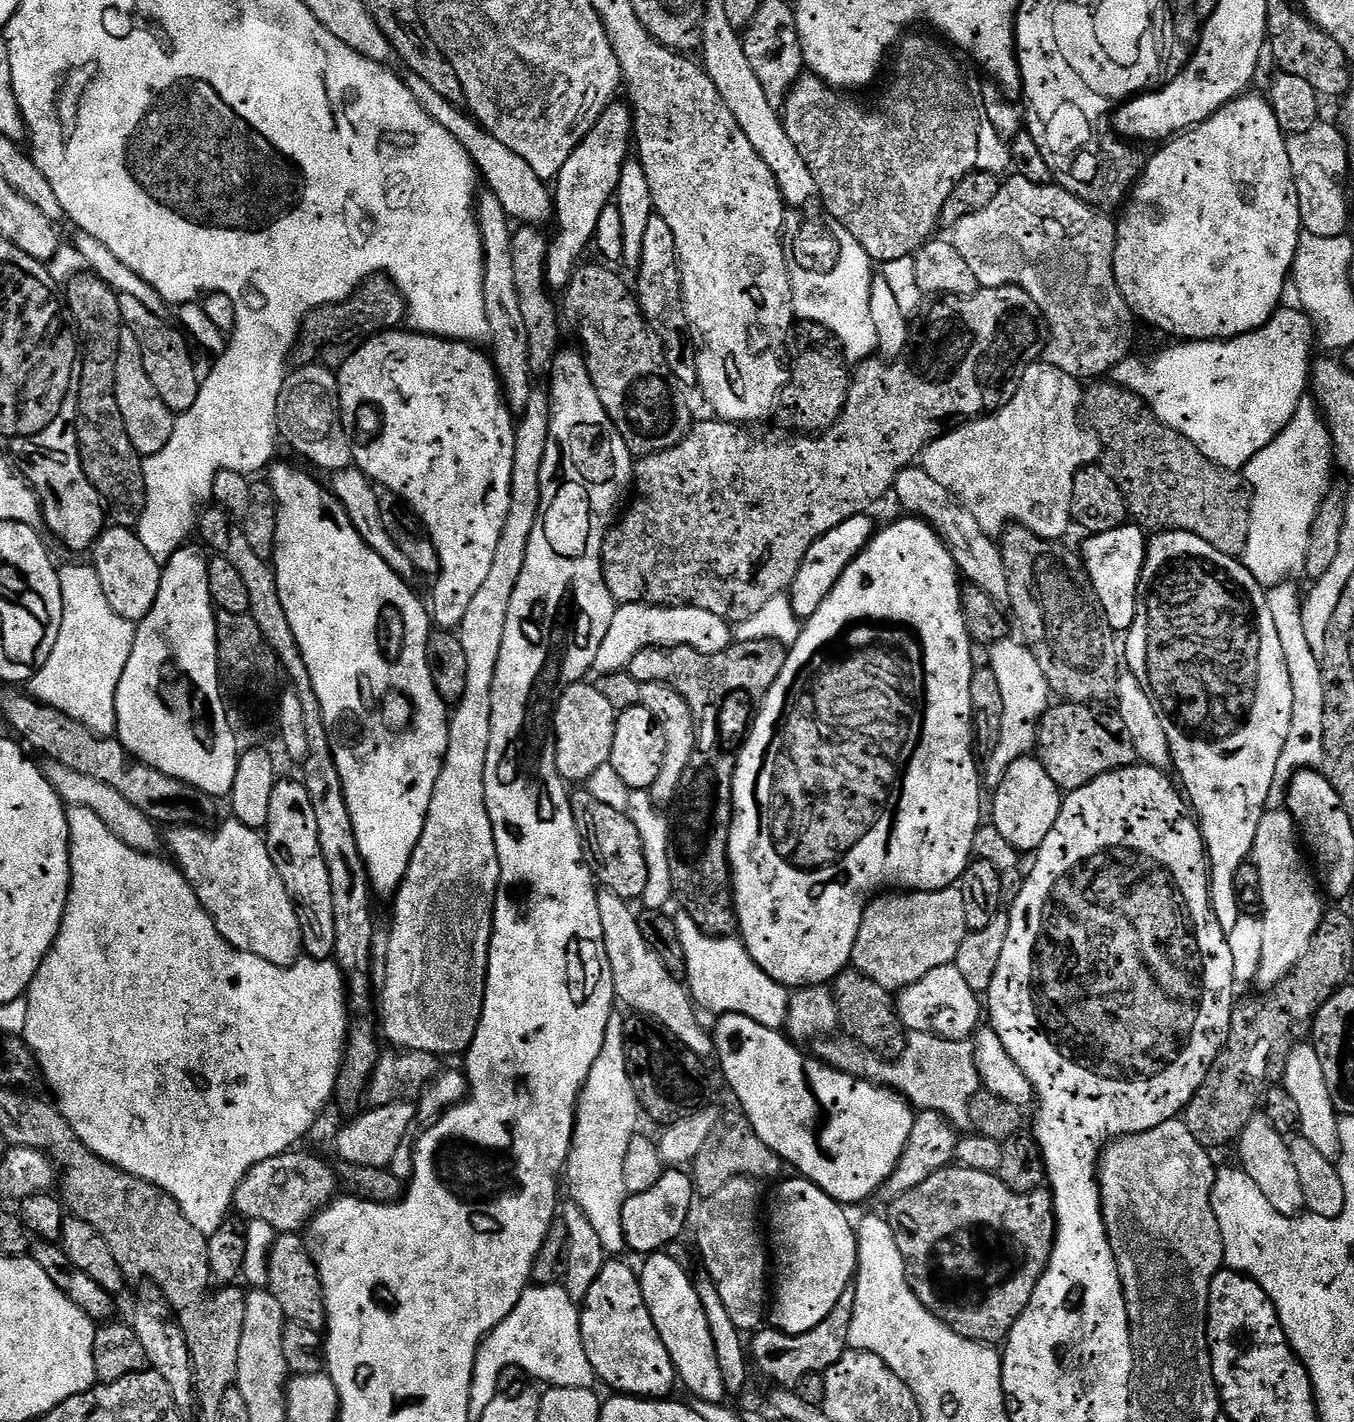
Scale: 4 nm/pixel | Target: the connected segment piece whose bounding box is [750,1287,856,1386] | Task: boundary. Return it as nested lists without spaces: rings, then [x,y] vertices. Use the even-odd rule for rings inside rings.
[[[855,1287],[848,1288],[846,1294],[838,1298],[838,1306],[830,1310],[828,1317],[806,1334],[786,1334],[771,1326],[757,1331],[750,1340],[750,1356],[755,1371],[757,1368],[762,1375],[769,1376],[776,1386],[795,1386],[806,1374],[827,1372],[834,1362],[838,1362],[838,1358],[842,1358],[844,1352],[849,1351],[848,1339],[850,1322],[854,1318],[855,1297]]]

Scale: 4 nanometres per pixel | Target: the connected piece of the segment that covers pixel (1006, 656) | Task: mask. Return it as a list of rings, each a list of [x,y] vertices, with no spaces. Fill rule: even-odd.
[[[1019,639],[999,640],[991,645],[991,668],[998,677],[998,690],[1002,690],[1002,730],[998,734],[998,746],[986,758],[988,765],[983,765],[982,780],[989,789],[995,790],[1002,782],[1006,770],[1018,758],[1029,755],[1037,747],[1040,720],[1050,707],[1050,689],[1046,674],[1042,674],[1042,666],[1038,666],[1038,658],[1029,650],[1027,644]]]

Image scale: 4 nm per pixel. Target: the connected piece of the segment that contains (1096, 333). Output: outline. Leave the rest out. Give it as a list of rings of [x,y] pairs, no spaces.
[[[1016,174],[1013,175],[1013,180],[1005,179],[1001,183],[998,194],[994,198],[994,202],[990,202],[990,206],[986,206],[974,214],[963,216],[950,233],[952,245],[958,250],[958,254],[962,254],[962,258],[966,258],[966,266],[970,266],[970,270],[974,270],[974,278],[978,278],[981,288],[997,288],[998,286],[1013,284],[1026,290],[1026,294],[1030,294],[1030,298],[1034,298],[1034,302],[1038,302],[1046,321],[1046,343],[1042,353],[1043,363],[1058,366],[1058,370],[1070,374],[1075,380],[1081,382],[1092,382],[1097,378],[1107,377],[1114,370],[1114,366],[1118,366],[1118,362],[1127,360],[1133,351],[1132,335],[1136,332],[1137,321],[1134,319],[1132,309],[1128,307],[1114,274],[1117,221],[1111,220],[1108,216],[1111,215],[1105,214],[1099,208],[1090,207],[1089,204],[1082,202],[1077,196],[1070,194],[1055,183],[1035,184]]]

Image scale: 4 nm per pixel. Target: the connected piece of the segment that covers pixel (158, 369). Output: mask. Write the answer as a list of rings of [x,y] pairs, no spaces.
[[[119,294],[119,297],[124,326],[130,330],[130,334],[134,334],[134,338],[138,338],[138,346],[142,350],[142,366],[146,366],[150,382],[154,382],[154,390],[158,390],[162,402],[166,402],[173,414],[190,410],[190,406],[194,406],[194,401],[198,399],[202,376],[196,373],[196,364],[192,361],[185,333],[175,323],[167,324],[164,316],[146,310],[146,306],[142,306],[142,302],[138,302],[138,298],[131,294]]]

